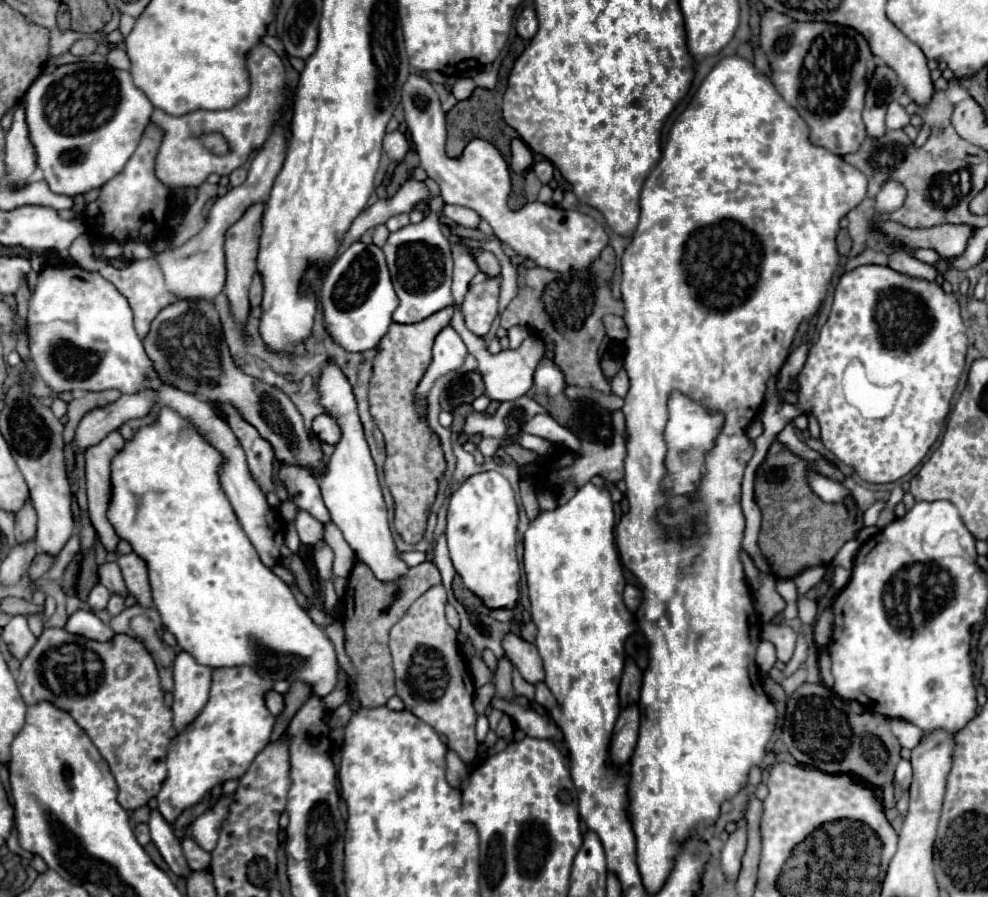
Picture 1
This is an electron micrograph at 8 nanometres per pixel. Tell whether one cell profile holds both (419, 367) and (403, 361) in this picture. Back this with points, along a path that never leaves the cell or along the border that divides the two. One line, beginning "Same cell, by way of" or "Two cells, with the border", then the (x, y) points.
Same cell, by way of (411, 364)

